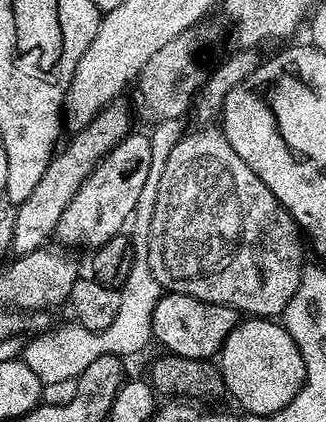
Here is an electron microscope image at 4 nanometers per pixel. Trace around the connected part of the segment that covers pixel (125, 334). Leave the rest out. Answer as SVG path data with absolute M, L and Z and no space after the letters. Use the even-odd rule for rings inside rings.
M174 118L156 123L152 127L153 132L150 131L152 159L149 162L149 174L151 178L145 180L145 184L141 187L141 197L137 199L133 225L129 230L135 259L133 260L133 268L127 277L127 283L121 288L121 308L117 308L117 317L114 318L113 324L109 324L109 328L104 330L85 330L75 324L63 326L60 330L52 328L36 333L32 337L35 339L24 345L21 360L44 386L57 384L61 380L78 380L89 368L89 364L93 364L95 360L106 354L115 354L118 358L127 360L130 359L130 354L139 354L147 345L152 345L153 308L157 308L159 299L163 297L165 291L159 285L157 276L153 276L153 268L149 268L151 221L153 220L153 212L157 208L158 179L165 172L165 163L169 160L169 153L173 152L173 148L177 146L187 132L187 127L184 124L182 119Z

